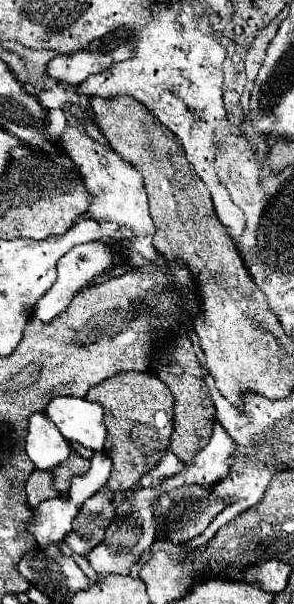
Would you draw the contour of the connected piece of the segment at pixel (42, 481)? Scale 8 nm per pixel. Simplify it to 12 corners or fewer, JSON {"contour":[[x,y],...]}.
{"contour":[[35,469],[27,481],[27,501],[57,497],[53,473]]}

